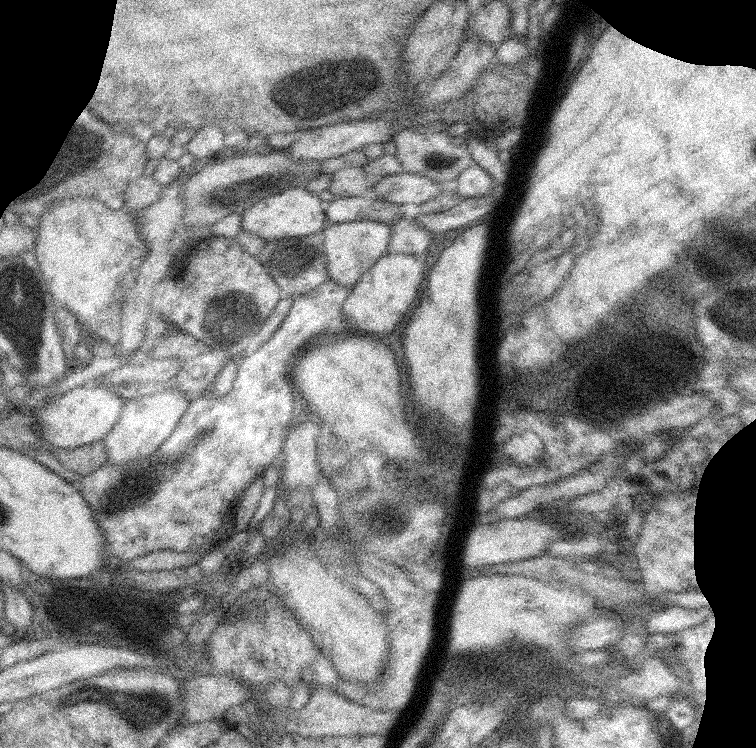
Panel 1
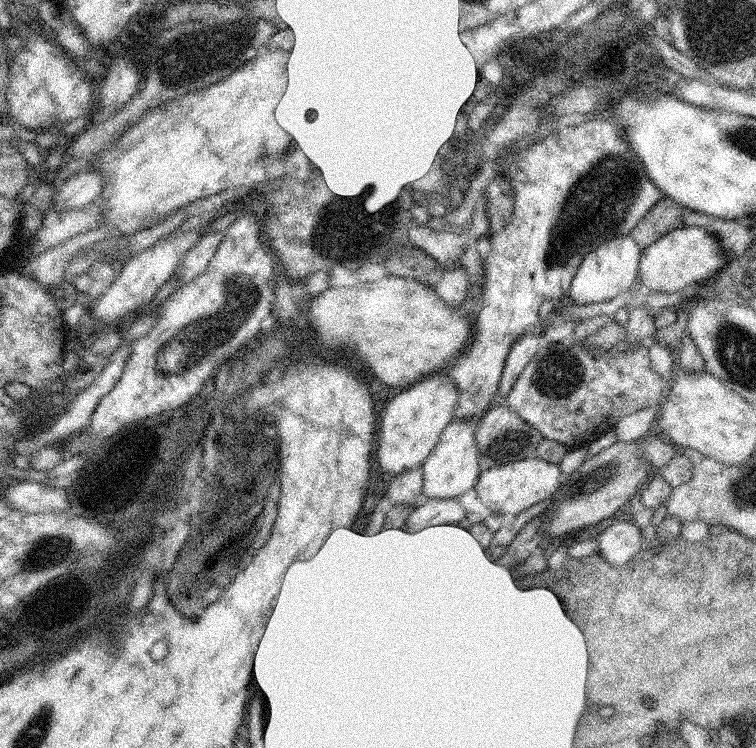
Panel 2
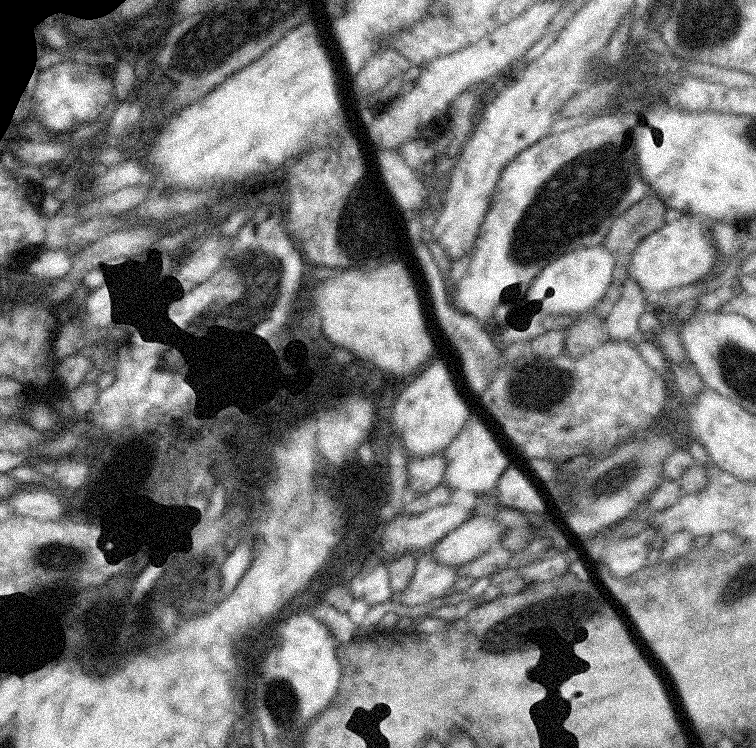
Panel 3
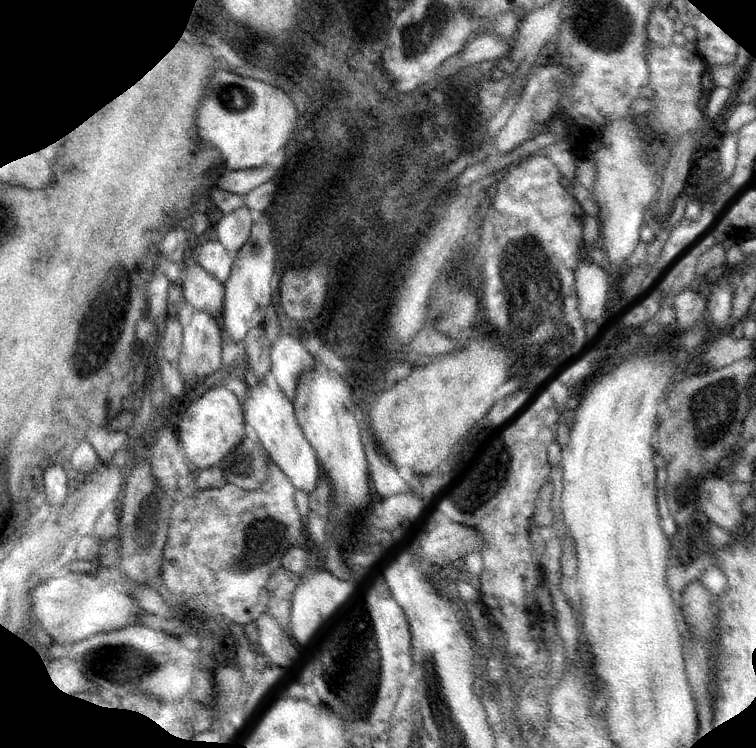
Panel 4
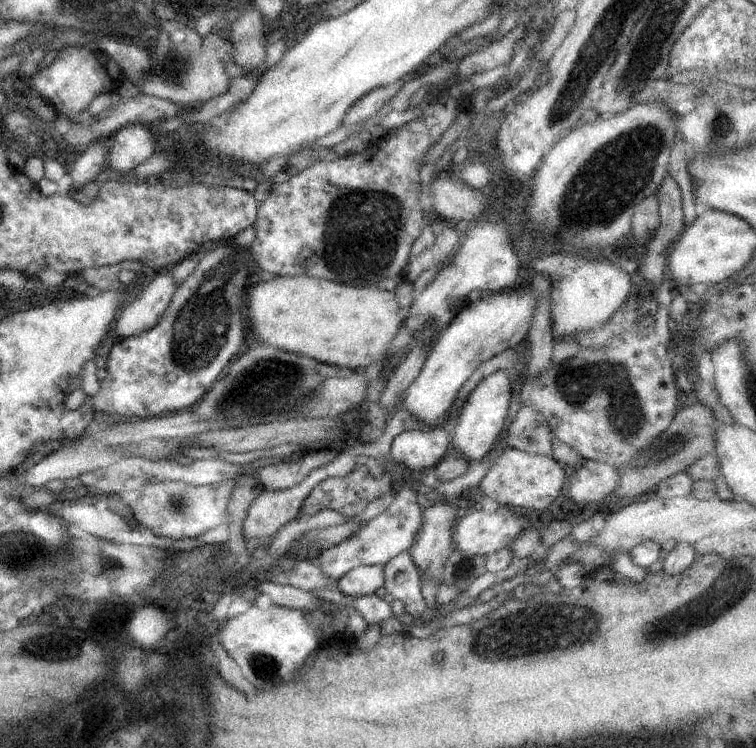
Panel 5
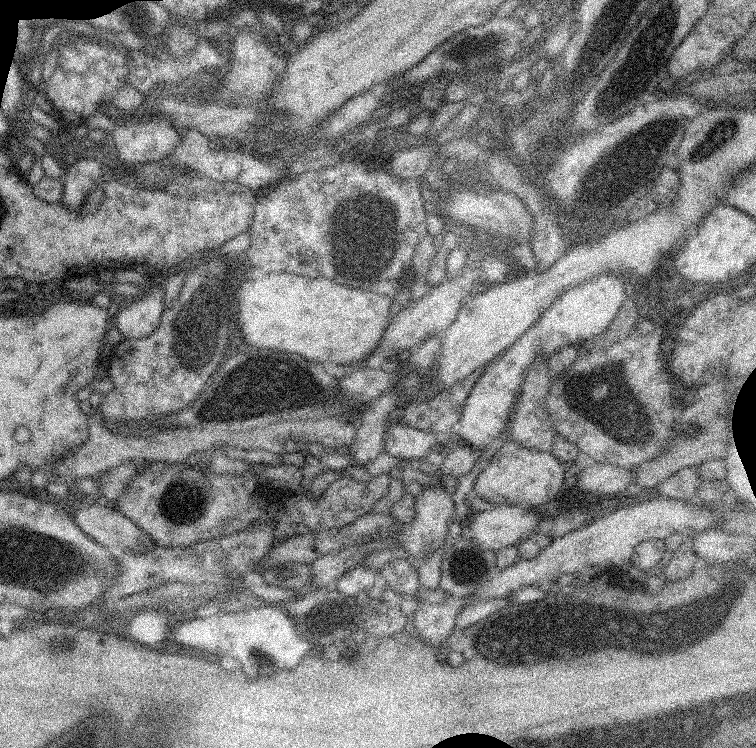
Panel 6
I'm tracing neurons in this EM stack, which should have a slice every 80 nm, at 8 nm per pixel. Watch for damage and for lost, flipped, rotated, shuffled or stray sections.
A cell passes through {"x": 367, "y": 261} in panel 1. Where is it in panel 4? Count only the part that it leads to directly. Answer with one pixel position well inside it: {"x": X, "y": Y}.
{"x": 270, "y": 413}

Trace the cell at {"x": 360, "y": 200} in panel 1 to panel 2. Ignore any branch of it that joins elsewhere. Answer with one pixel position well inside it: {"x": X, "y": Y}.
{"x": 432, "y": 513}

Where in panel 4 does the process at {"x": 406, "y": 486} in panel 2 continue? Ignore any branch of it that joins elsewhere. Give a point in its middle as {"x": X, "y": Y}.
{"x": 289, "y": 355}

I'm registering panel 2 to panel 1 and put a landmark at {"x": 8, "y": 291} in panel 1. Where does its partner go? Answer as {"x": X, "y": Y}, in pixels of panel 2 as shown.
{"x": 752, "y": 358}

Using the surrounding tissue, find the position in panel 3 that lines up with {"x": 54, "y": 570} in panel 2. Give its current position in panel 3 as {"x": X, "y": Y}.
{"x": 39, "y": 571}

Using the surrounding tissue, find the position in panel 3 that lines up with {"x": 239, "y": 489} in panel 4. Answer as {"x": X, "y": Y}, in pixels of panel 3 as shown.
{"x": 525, "y": 444}

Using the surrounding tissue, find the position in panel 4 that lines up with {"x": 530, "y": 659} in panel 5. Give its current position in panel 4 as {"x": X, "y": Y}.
{"x": 81, "y": 306}

